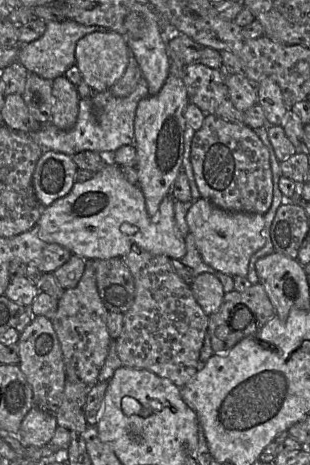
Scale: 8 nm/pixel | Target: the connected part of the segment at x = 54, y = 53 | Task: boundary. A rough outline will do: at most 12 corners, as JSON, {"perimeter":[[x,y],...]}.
{"perimeter":[[49,21],[39,39],[20,44],[18,61],[49,80],[76,64],[76,44],[99,31]]}

